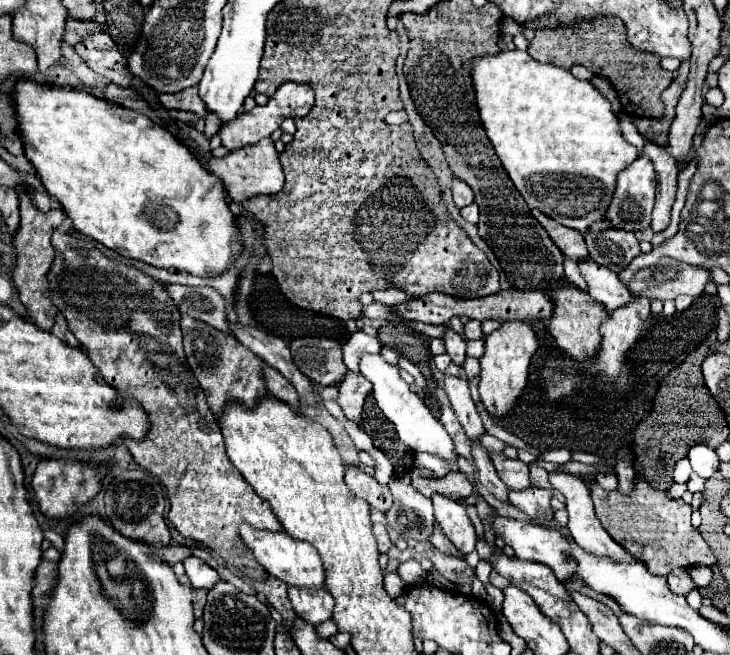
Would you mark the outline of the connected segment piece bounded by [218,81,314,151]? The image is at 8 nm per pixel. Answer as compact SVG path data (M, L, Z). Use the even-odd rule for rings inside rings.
M288 81L288 83L282 83L276 89L276 93L268 99L268 103L264 107L254 107L252 111L246 111L246 113L238 115L234 121L230 121L230 125L220 127L218 135L222 139L222 145L228 151L236 151L238 147L246 147L250 143L258 143L260 139L270 137L272 131L276 131L284 119L306 117L312 107L314 107L314 91L312 91L312 87L308 83Z

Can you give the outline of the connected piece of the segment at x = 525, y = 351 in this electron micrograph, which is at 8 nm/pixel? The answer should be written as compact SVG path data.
M502 323L502 327L494 333L490 333L484 341L484 357L480 359L482 373L480 373L480 399L486 407L486 411L496 417L504 419L514 413L514 407L528 383L528 369L530 361L538 349L538 341L528 327L528 323Z

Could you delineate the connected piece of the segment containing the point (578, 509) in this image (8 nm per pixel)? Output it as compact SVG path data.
M554 471L550 473L550 483L556 491L560 491L566 499L566 511L568 511L568 531L572 533L574 541L580 547L586 547L586 551L594 551L594 555L606 555L612 559L632 559L632 555L626 555L626 551L622 551L622 547L618 547L618 543L614 543L614 539L604 531L604 527L598 523L598 517L594 515L594 505L590 499L590 489L584 483L582 477L564 473L564 471Z

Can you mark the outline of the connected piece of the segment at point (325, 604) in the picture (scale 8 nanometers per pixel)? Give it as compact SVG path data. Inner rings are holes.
M288 587L288 597L292 601L292 607L298 617L308 619L312 625L320 625L322 621L328 621L332 617L334 599L324 589L306 589L306 587Z

